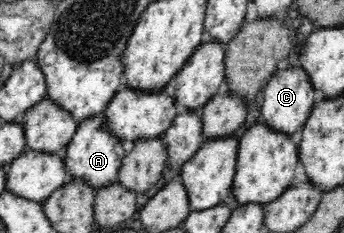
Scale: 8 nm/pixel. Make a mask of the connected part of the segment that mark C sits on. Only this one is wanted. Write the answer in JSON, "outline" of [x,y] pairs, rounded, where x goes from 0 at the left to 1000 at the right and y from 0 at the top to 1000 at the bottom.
{"outline":[[[881,292],[805,300],[759,399],[753,446],[759,476],[756,528],[797,567],[817,567],[817,575],[846,588],[866,567],[863,558],[887,545],[910,451],[916,451],[916,386],[910,386],[910,369],[898,352],[898,326],[890,322]]]}

